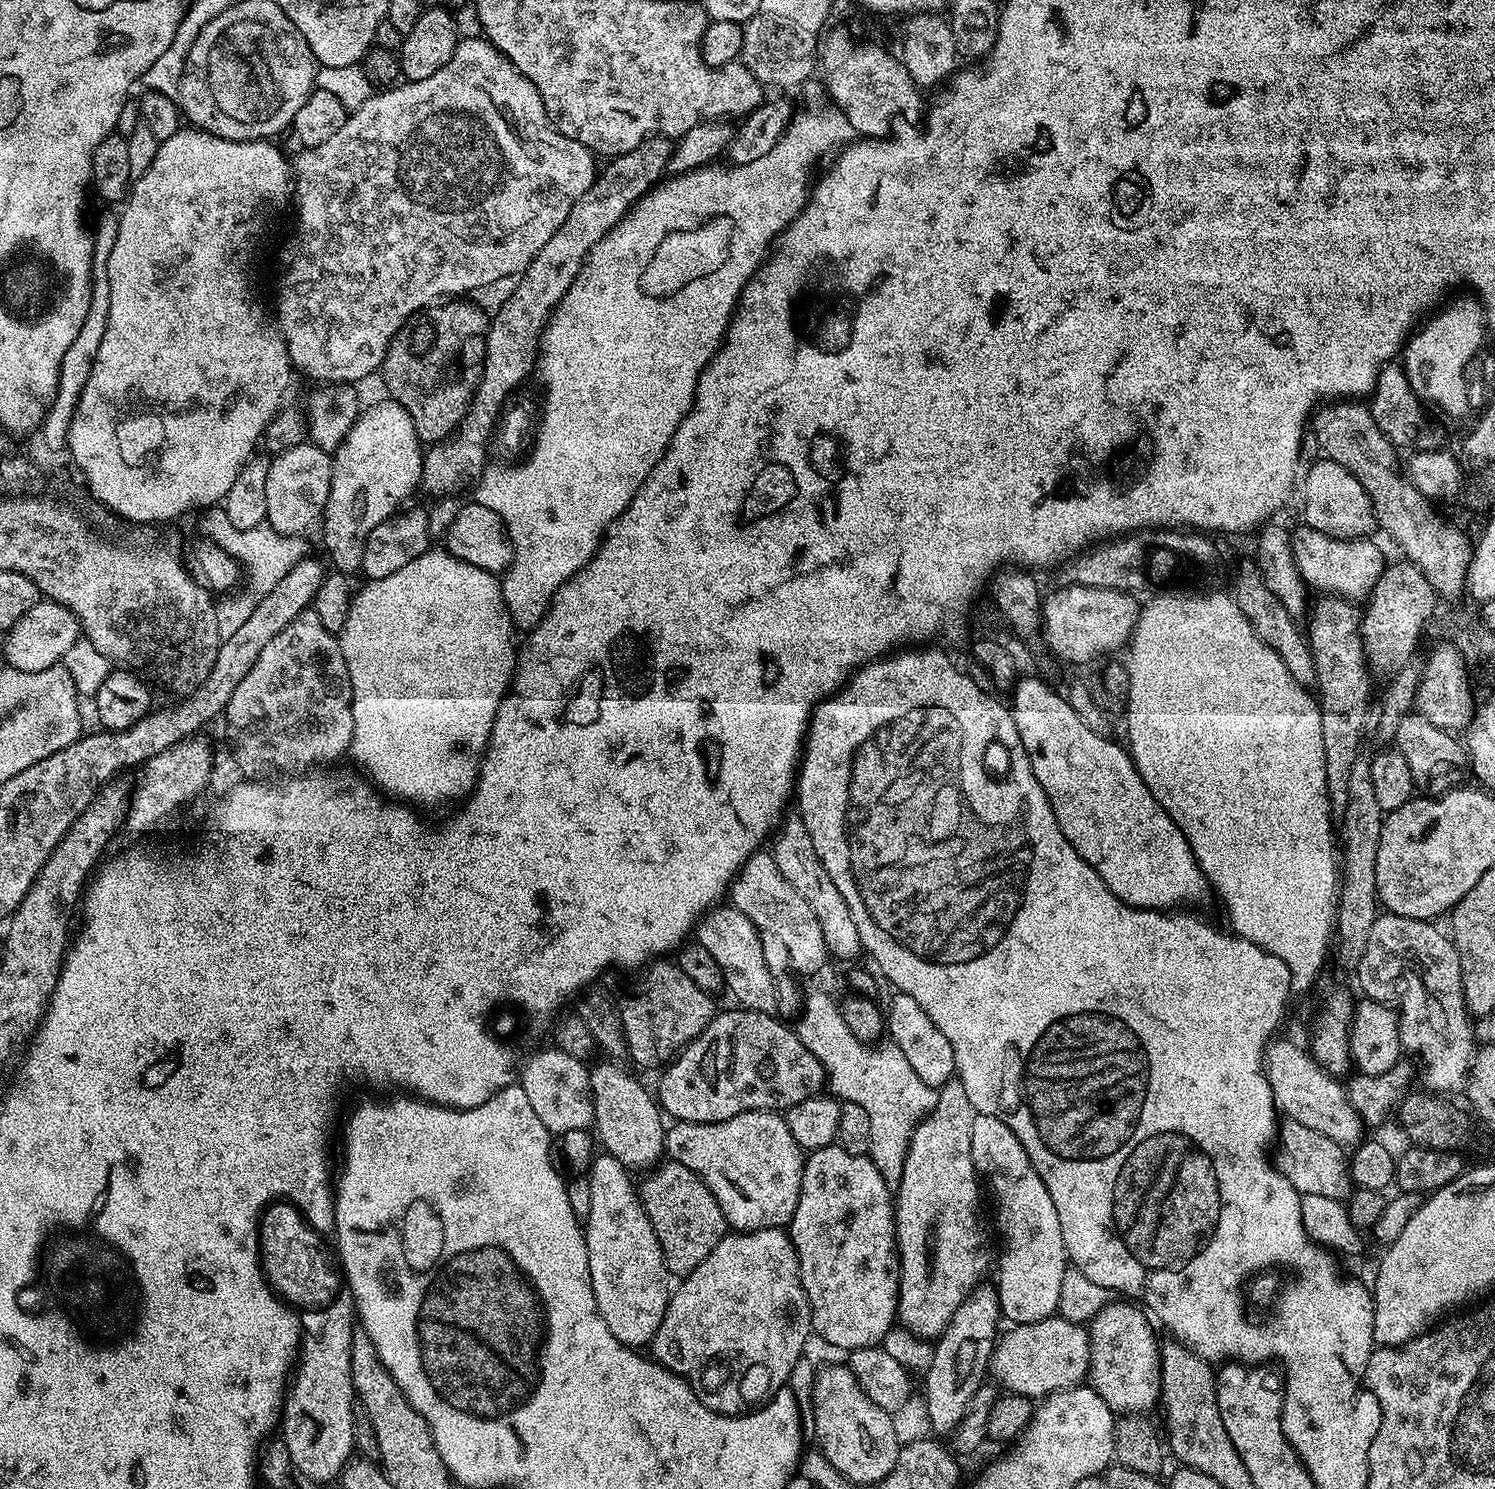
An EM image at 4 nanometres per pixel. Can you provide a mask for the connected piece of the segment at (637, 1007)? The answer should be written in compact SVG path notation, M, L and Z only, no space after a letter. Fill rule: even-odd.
M657 959L640 974L632 993L618 1004L627 1059L644 1068L659 1069L706 1030L718 1006L712 1001L713 993L702 990L671 959Z

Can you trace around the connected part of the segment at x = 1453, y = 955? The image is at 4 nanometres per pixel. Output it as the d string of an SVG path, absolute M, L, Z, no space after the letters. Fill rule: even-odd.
M1391 914L1377 915L1354 979L1360 983L1367 999L1395 1008L1400 1017L1400 1047L1407 1055L1409 1052L1416 1056L1420 1063L1420 1080L1425 1084L1423 1087L1432 1094L1448 1094L1444 1092L1456 1092L1459 1088L1461 1091L1465 1087L1469 1072L1472 1071L1473 1057L1478 1051L1478 1037L1474 1031L1473 1017L1464 1004L1458 950L1436 926L1427 920Z

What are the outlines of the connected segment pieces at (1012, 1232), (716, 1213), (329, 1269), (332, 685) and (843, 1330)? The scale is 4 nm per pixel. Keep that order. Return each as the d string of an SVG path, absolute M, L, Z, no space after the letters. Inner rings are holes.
M977 1114L974 1134L970 1134L970 1154L987 1191L992 1191L996 1224L1004 1235L1004 1253L999 1253L1000 1269L994 1277L1003 1319L1012 1320L1008 1322L1013 1325L1045 1320L1058 1309L1063 1274L1070 1264L1054 1198L1050 1198L1046 1182L1038 1178L1038 1170L1034 1170L1022 1142L1006 1122Z
M665 1159L645 1176L648 1177L638 1184L640 1201L650 1218L650 1226L654 1226L658 1246L664 1255L664 1267L673 1277L689 1276L704 1261L706 1254L722 1242L730 1228L728 1222L702 1177L682 1162Z
M273 1202L260 1213L258 1243L260 1246L260 1266L265 1280L273 1293L283 1298L289 1305L301 1304L301 1309L325 1308L342 1290L342 1268L333 1249L324 1245L325 1237L305 1220L299 1208L291 1202Z
M305 610L298 614L298 618L294 618L282 634L274 634L262 654L258 654L258 662L254 662L250 674L242 678L238 690L234 690L230 702L224 707L223 720L245 777L263 777L271 773L268 772L271 768L276 774L303 774L339 761L336 759L352 747L354 714L350 670L346 658L342 658L337 633L326 630L314 611Z
M839 1143L808 1152L801 1192L790 1223L792 1245L798 1254L800 1281L812 1311L812 1332L836 1348L875 1348L898 1320L900 1252L896 1249L894 1192L868 1156L855 1156Z

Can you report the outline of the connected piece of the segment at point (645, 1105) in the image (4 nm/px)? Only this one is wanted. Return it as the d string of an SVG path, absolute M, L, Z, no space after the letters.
M616 1062L604 1063L593 1067L590 1072L595 1139L607 1155L618 1158L625 1168L651 1169L665 1155L666 1120L657 1097L651 1091L648 1093L626 1069L620 1068L624 1066Z

